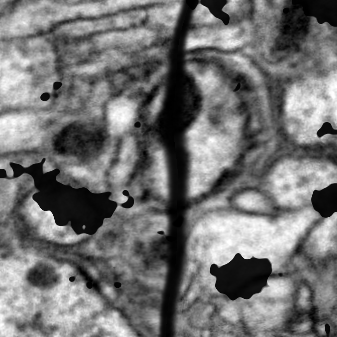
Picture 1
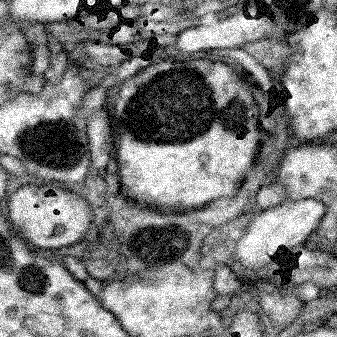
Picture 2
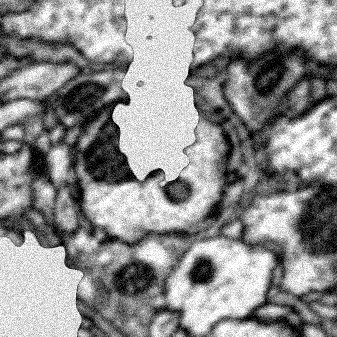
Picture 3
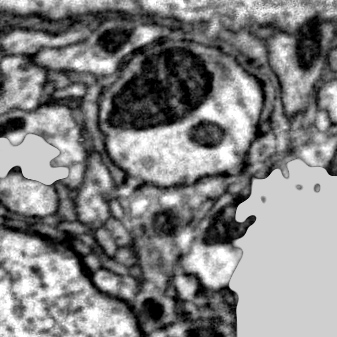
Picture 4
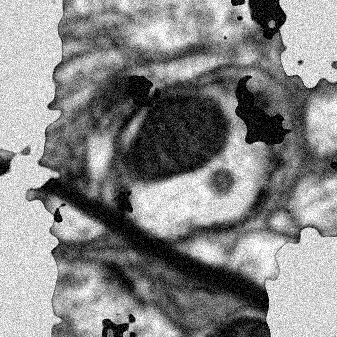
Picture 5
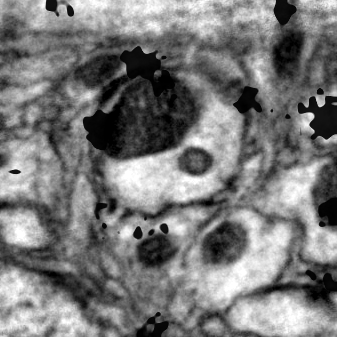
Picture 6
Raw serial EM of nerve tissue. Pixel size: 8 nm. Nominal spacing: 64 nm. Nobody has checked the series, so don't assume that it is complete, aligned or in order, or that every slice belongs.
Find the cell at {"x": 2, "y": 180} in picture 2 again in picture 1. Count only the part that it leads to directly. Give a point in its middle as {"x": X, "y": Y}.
{"x": 2, "y": 203}

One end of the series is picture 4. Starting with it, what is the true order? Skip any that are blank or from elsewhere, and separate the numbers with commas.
4, 6, 3, 5, 1, 2

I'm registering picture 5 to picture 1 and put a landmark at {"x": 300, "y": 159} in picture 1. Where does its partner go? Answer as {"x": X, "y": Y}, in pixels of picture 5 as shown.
{"x": 322, "y": 171}

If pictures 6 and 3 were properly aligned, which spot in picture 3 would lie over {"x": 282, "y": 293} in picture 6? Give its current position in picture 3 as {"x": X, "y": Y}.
{"x": 258, "y": 324}

